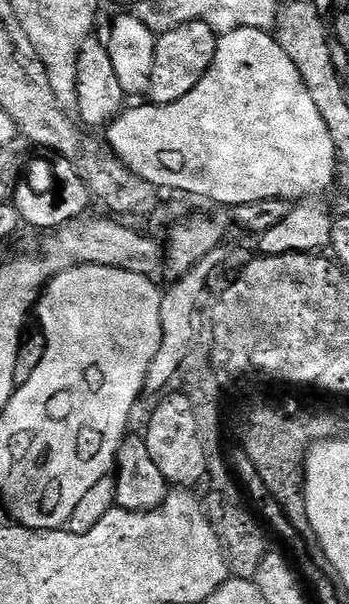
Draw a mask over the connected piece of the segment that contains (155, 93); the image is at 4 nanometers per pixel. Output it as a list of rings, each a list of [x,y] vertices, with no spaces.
[[[201,19],[183,23],[163,32],[156,40],[154,73],[151,74],[147,98],[155,106],[165,107],[186,97],[186,93],[190,93],[190,89],[194,89],[198,85],[198,81],[202,81],[202,77],[206,77],[206,73],[214,61],[217,38],[218,33],[214,29],[210,29],[210,25],[206,25]]]

